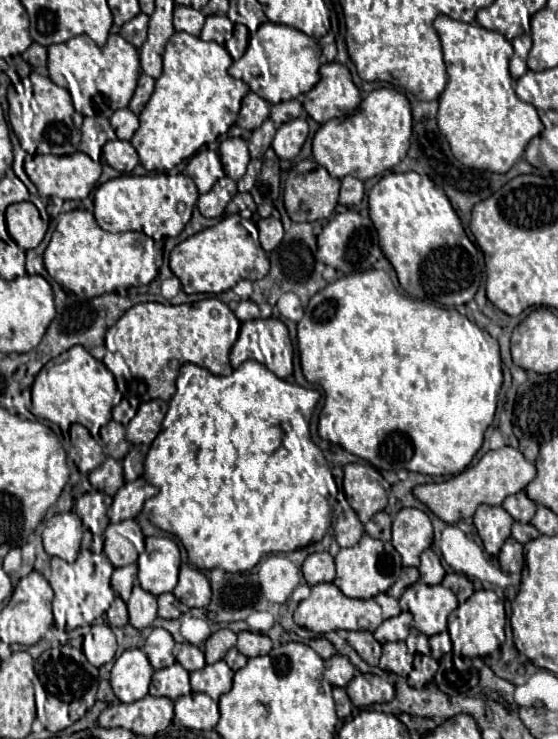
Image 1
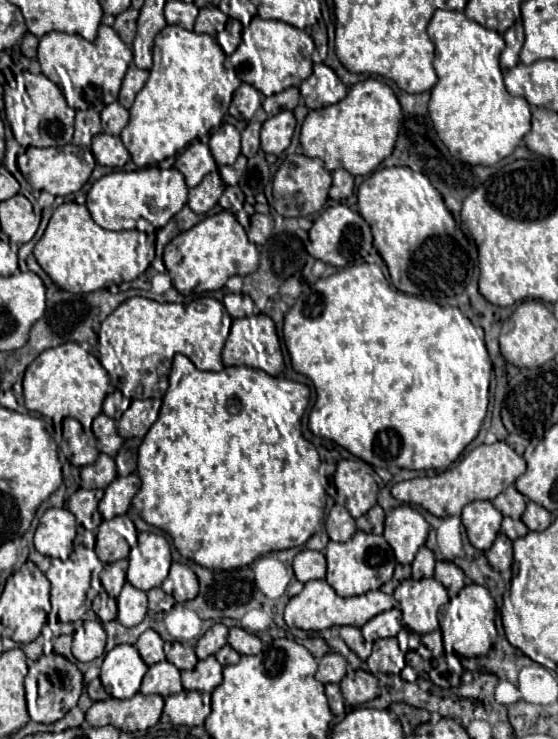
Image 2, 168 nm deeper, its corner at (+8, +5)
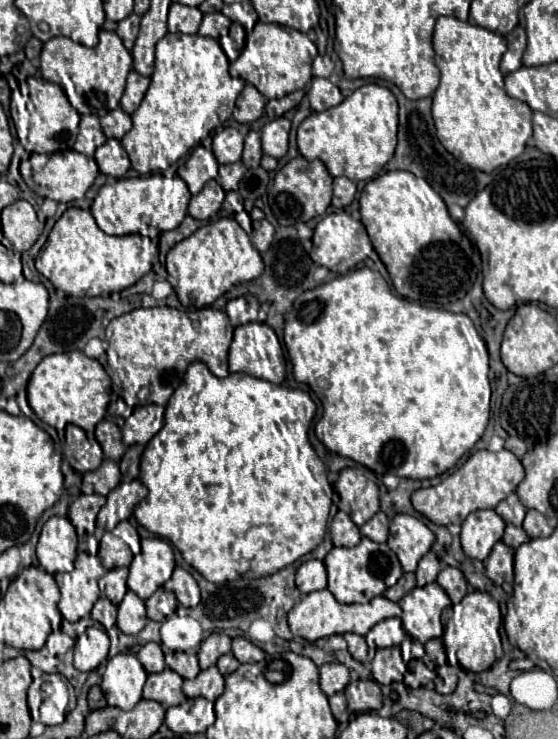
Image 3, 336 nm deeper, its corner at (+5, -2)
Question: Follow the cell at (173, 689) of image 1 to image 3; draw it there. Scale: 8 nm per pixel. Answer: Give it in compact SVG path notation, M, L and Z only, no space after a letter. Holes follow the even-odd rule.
M164 669L162 673L148 675L148 681L144 685L144 699L152 699L162 703L164 707L178 705L186 699L182 693L182 677L174 673L172 669Z

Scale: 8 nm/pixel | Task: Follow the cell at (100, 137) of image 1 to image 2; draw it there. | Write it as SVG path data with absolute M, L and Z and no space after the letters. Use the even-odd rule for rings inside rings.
M89 109L88 112L77 111L75 116L75 130L73 144L79 148L89 148L92 138L102 132L99 114Z

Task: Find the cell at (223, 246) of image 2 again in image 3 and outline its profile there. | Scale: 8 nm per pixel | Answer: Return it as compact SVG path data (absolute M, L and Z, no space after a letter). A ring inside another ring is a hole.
M226 217L200 227L190 237L176 243L166 255L166 271L168 283L174 287L184 307L208 307L232 285L260 277L264 263L244 229L234 219Z

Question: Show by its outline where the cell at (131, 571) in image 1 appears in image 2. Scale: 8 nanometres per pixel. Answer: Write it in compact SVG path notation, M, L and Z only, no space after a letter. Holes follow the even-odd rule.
M117 560L103 568L101 584L109 596L113 596L113 598L119 596L123 584L125 584L125 574L127 574L127 560Z

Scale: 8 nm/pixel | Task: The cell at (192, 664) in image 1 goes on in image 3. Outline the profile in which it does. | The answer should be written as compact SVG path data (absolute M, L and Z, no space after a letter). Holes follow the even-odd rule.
M200 645L192 647L195 655L188 655L188 653L184 653L184 651L172 651L172 649L168 649L171 651L166 651L166 665L168 665L172 671L176 671L180 677L184 677L184 679L194 679L194 677L198 675L198 671L200 671L200 667L198 667L198 657L196 657L199 648Z

